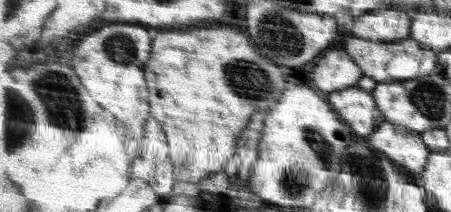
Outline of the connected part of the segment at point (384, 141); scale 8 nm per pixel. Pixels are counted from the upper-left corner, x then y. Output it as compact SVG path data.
M387 120L369 137L371 143L413 175L423 175L433 149L425 143L422 132Z

